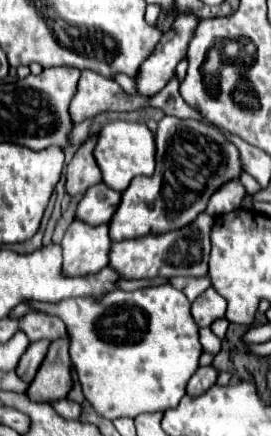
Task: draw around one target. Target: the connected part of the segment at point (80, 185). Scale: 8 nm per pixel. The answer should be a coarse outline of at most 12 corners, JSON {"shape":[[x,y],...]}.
{"shape":[[95,136],[67,166],[71,198],[101,182],[93,158]]}

